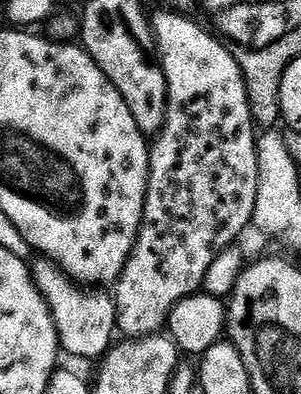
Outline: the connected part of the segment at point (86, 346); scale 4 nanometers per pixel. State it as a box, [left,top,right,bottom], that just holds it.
[32,259,118,359]

